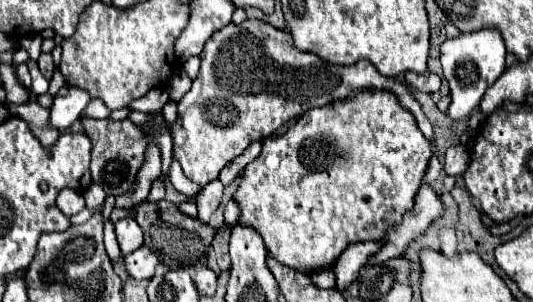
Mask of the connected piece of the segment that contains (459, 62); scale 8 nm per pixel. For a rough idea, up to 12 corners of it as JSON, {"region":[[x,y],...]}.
{"region":[[494,27],[440,47],[448,115],[466,119],[506,69]]}

